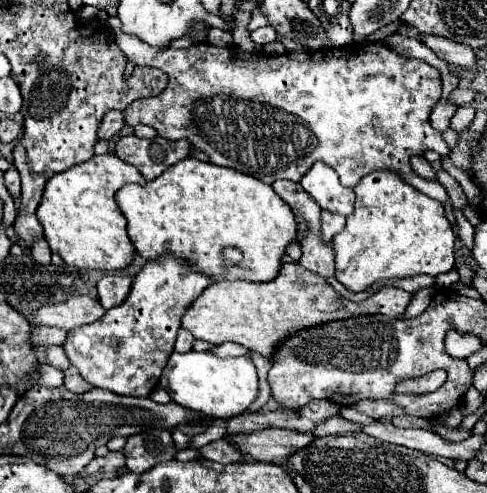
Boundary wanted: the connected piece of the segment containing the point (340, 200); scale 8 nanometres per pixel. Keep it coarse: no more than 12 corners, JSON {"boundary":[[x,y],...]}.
{"boundary":[[315,163],[299,183],[321,209],[353,213],[355,191],[329,165]]}

